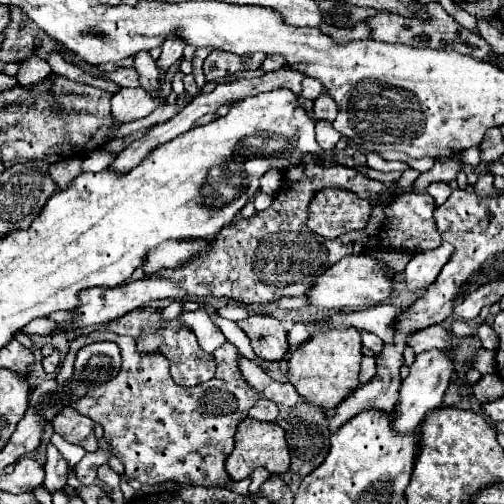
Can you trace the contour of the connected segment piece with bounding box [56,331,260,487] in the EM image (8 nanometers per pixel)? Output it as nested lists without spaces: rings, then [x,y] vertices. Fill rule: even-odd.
[[[92,331],[70,343],[70,351],[56,381],[62,383],[72,375],[72,357],[76,357],[82,343],[102,339],[118,343],[122,351],[122,371],[116,379],[78,399],[74,409],[104,427],[110,451],[124,463],[124,475],[148,485],[176,481],[202,487],[224,487],[230,481],[230,477],[226,477],[224,461],[234,449],[236,427],[260,399],[258,393],[254,393],[250,385],[242,385],[242,377],[238,377],[238,349],[232,343],[220,347],[222,359],[218,369],[226,369],[228,381],[214,377],[196,387],[180,387],[170,377],[166,357],[160,353],[142,355],[137,351],[136,339],[131,336],[112,337],[106,331]]]

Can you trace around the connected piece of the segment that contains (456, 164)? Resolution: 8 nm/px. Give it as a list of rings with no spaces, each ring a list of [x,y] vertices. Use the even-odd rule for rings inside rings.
[[[438,159],[430,171],[418,177],[418,181],[414,183],[414,191],[426,191],[426,187],[434,181],[444,181],[444,183],[452,181],[462,169],[462,165],[464,163],[460,159]]]

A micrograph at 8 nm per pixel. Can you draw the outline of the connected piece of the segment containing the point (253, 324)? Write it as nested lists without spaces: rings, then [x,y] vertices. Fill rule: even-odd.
[[[250,315],[236,325],[248,335],[252,349],[260,359],[280,361],[286,355],[288,339],[282,321],[270,315]]]

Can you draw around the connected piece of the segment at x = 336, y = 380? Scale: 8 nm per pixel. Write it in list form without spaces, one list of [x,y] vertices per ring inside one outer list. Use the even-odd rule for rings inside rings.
[[[342,329],[334,333],[316,333],[310,341],[290,351],[288,361],[288,379],[296,387],[298,395],[312,407],[322,411],[336,409],[354,389],[360,387],[360,359],[362,359],[362,343],[358,329]]]

